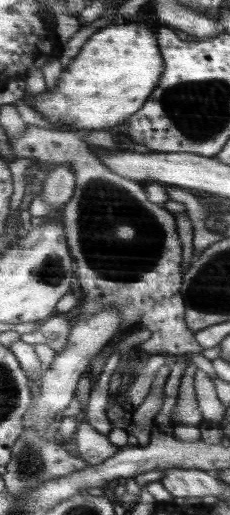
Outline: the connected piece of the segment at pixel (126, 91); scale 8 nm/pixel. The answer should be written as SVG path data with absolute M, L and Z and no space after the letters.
M130 21L130 24L110 26L90 38L70 72L62 76L58 90L43 92L36 96L38 102L30 104L49 122L102 130L116 126L138 112L158 86L164 68L165 58L162 58L156 34L148 24Z

